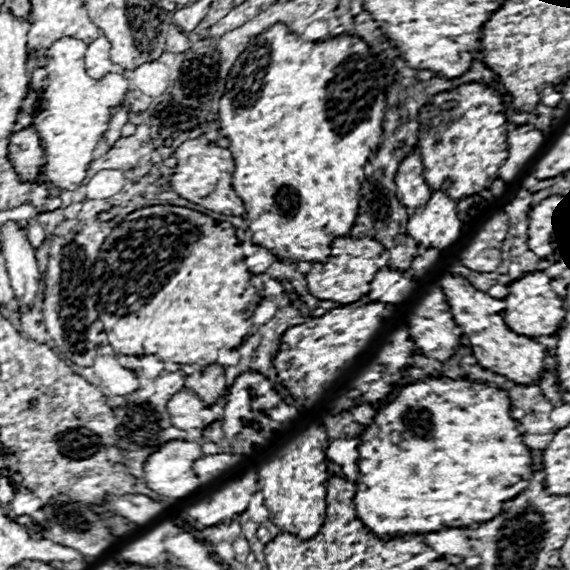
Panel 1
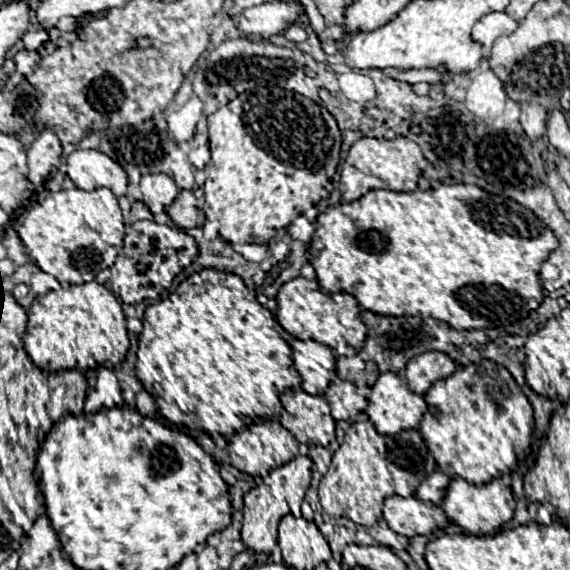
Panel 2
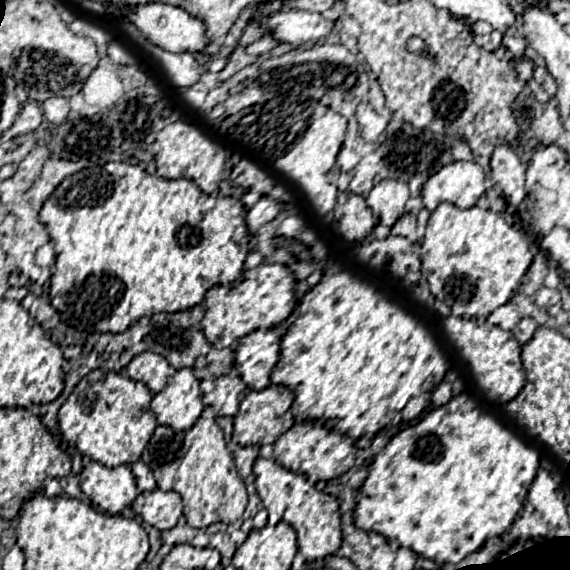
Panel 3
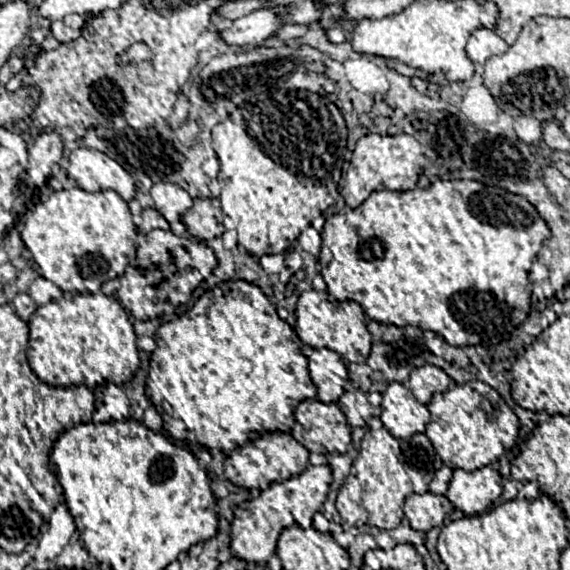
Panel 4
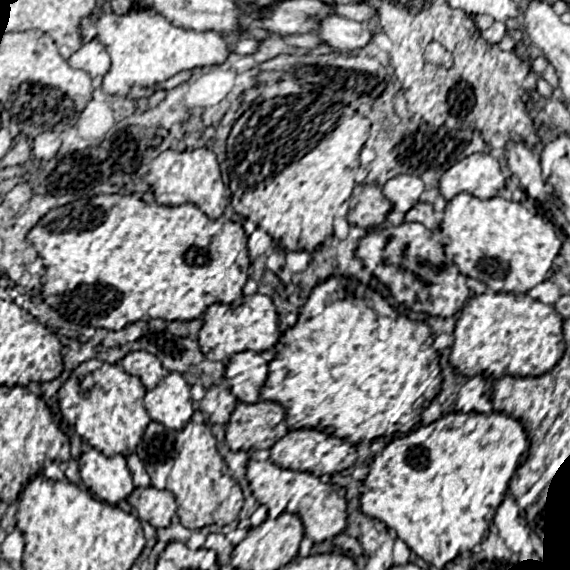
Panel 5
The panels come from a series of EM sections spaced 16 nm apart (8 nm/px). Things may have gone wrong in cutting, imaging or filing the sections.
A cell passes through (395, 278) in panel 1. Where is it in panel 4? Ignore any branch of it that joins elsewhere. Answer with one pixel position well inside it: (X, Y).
(329, 370)

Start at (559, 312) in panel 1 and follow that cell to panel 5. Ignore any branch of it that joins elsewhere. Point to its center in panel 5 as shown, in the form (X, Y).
(278, 546)

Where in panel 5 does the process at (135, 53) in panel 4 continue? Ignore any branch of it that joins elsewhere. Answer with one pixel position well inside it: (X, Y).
(435, 53)

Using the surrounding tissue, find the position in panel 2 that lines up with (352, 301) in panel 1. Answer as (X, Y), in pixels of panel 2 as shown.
(284, 326)

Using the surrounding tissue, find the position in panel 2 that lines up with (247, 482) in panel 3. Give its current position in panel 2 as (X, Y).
(319, 478)

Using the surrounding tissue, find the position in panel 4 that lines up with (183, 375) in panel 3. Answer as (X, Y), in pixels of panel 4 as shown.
(396, 388)

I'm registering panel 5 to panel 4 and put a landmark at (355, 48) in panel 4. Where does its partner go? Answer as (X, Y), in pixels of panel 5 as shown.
(223, 60)

